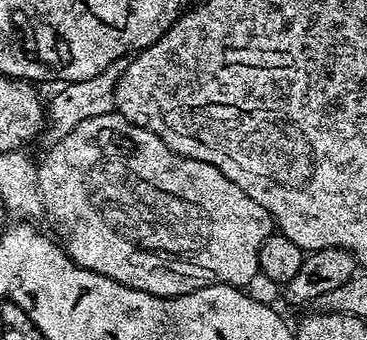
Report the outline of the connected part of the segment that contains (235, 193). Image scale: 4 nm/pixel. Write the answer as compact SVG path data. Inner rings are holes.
M117 113L82 121L63 139L49 145L50 152L38 163L38 192L42 198L42 215L50 222L49 230L56 236L62 250L77 266L92 273L100 273L120 285L128 285L132 289L163 297L187 295L201 287L211 287L214 283L227 283L230 287L246 289L254 278L259 278L260 245L264 245L266 238L275 230L274 218L268 213L268 209L264 209L264 205L256 205L256 201L252 201L252 197L248 197L248 193L244 193L244 189L240 189L236 181L228 181L228 177L224 177L224 173L216 169L216 165L208 165L204 161L176 154L172 149L168 149L168 145L164 145L164 141L160 141L160 137L156 137L156 133L130 123Z

